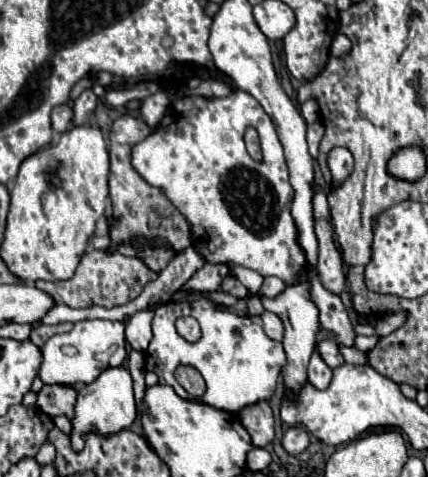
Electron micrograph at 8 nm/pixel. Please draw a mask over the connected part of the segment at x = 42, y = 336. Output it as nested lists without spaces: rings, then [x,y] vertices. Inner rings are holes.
[[[42,324],[42,326],[38,326],[38,328],[32,330],[30,340],[32,340],[34,344],[38,344],[38,346],[44,346],[50,336],[60,334],[60,332],[66,332],[66,330],[68,330],[68,324],[56,324],[56,326],[44,326],[44,324]]]

